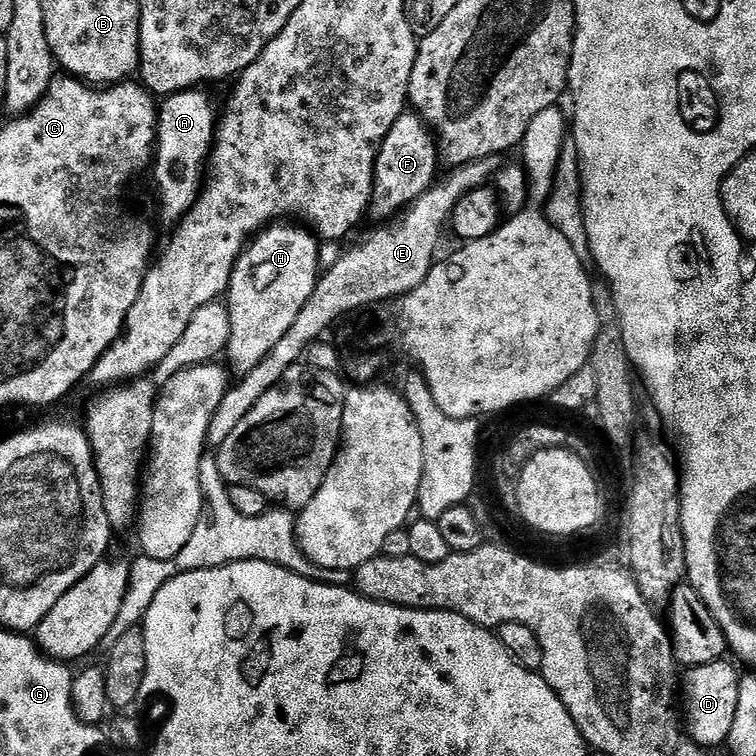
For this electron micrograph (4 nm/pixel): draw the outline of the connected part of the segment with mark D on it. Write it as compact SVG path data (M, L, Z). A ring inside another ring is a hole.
M727 659L715 660L706 666L694 666L687 669L682 676L682 724L686 729L686 736L691 743L699 744L705 750L711 750L719 746L727 745L728 735L732 723L734 722L734 713L738 706L738 682L742 675L741 669L735 668L735 663L728 664Z

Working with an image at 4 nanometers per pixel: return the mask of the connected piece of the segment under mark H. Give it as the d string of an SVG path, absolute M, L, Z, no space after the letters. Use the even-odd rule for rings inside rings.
M277 222L259 232L244 245L244 252L236 260L232 277L228 283L226 305L230 318L230 336L226 357L232 363L231 371L236 374L248 373L286 338L286 330L294 326L294 318L306 306L306 298L314 294L316 281L322 273L319 270L319 243L307 227L296 222Z

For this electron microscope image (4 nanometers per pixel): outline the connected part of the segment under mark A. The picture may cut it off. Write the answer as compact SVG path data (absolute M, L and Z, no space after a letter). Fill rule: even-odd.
M204 90L175 92L159 105L156 122L156 147L150 177L156 183L160 216L169 226L183 220L200 195L206 176L206 159L216 135L218 108Z

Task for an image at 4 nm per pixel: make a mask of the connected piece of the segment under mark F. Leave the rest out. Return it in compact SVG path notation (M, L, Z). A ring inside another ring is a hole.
M406 110L400 115L398 122L394 122L394 126L390 126L390 130L376 155L374 178L372 179L371 215L376 215L377 221L387 222L401 210L407 208L437 179L436 164L438 165L438 149L432 129L418 113Z

